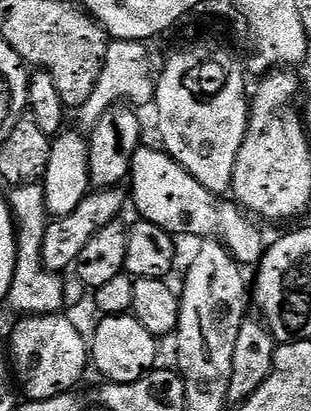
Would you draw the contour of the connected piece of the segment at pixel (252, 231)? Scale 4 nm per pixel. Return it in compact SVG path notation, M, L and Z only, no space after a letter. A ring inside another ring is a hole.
M141 146L131 163L131 196L135 199L138 215L144 220L161 226L176 237L199 236L214 238L227 245L231 257L240 265L258 265L263 253L269 247L269 240L259 229L260 221L248 214L234 199L215 195L201 186L189 173L162 147Z

